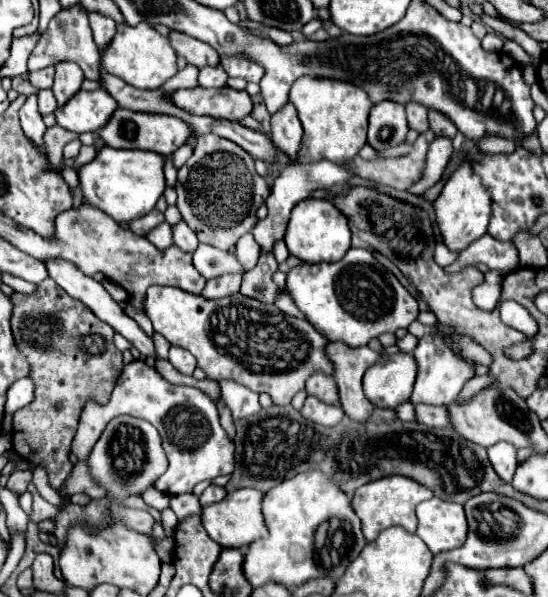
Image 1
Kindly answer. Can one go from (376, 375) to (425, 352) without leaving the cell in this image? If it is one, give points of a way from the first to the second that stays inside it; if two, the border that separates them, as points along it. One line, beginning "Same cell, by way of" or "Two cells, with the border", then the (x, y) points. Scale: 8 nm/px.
Two cells, with the border (410, 402), (410, 397), (413, 393), (414, 383), (417, 375), (417, 365), (413, 354)

